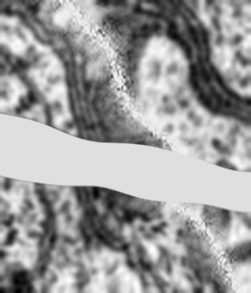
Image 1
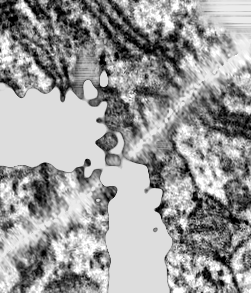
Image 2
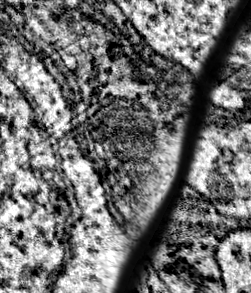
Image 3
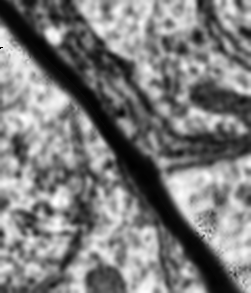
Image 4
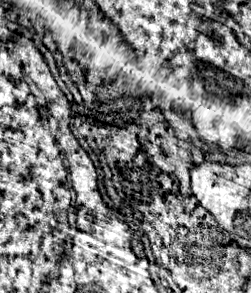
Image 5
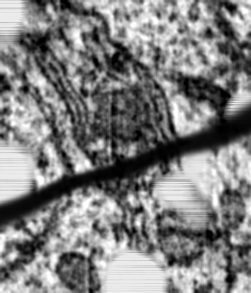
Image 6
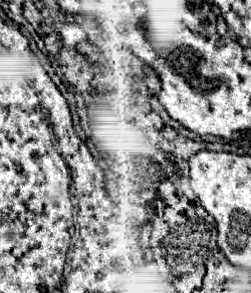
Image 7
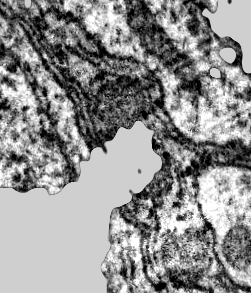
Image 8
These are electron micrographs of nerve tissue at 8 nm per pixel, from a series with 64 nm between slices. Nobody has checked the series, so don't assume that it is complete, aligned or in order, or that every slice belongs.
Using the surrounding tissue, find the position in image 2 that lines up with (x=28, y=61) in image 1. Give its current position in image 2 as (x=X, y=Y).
(x=9, y=67)

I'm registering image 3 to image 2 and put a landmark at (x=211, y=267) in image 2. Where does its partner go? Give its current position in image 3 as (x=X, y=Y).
(x=184, y=250)

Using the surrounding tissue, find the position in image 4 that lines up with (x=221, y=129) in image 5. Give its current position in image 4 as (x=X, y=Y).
(x=192, y=136)

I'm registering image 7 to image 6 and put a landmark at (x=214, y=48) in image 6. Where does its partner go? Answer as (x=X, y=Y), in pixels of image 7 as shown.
(x=203, y=17)

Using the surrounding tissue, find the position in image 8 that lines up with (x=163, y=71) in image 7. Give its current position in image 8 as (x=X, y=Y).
(x=165, y=79)

